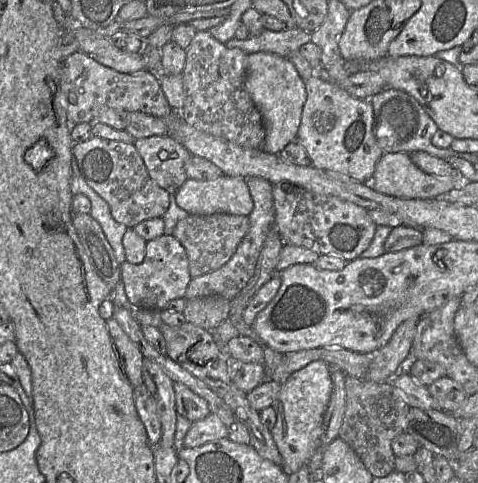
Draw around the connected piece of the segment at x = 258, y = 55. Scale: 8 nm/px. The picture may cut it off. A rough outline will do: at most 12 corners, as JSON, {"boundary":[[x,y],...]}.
{"boundary":[[247,55],[245,88],[263,149],[297,136],[307,97],[288,58]]}

